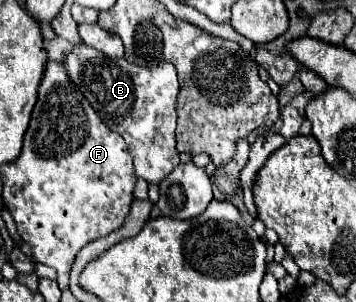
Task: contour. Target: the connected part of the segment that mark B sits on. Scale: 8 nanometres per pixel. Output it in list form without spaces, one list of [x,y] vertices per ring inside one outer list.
[[[76,45],[74,51],[64,57],[64,63],[74,85],[82,89],[94,111],[112,131],[122,135],[128,143],[136,175],[146,179],[148,183],[162,183],[180,163],[174,139],[174,105],[178,95],[178,77],[174,65],[162,63],[162,69],[138,67],[130,65],[124,57],[112,59],[98,53],[96,49],[88,49],[86,45]]]

